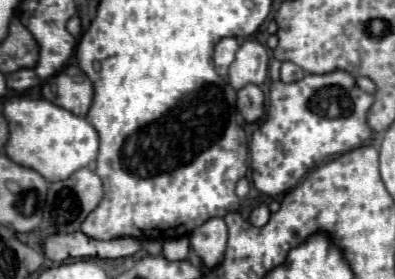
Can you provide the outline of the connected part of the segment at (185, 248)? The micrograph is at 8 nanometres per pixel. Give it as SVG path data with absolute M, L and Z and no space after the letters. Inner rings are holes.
M185 236L181 238L167 238L163 242L163 256L167 260L185 260L187 258L187 252L189 252L189 240Z

